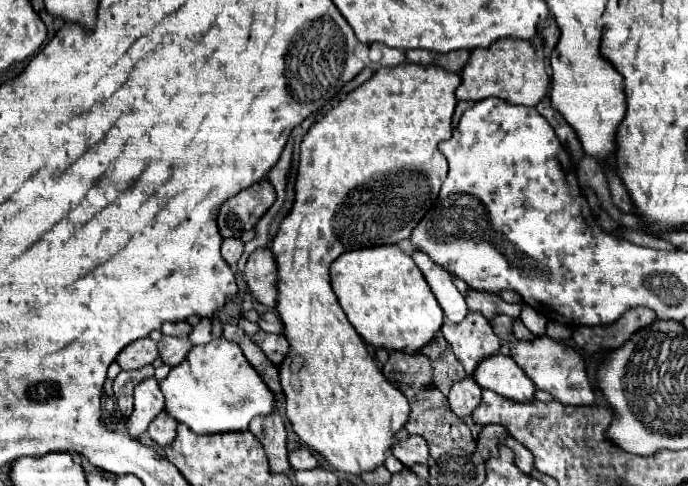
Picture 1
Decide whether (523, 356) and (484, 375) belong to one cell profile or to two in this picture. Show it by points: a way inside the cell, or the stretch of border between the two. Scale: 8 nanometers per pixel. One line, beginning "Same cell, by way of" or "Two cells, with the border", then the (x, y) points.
Two cells, with the border (511, 356), (514, 362), (530, 377), (530, 380), (534, 381), (537, 389)

